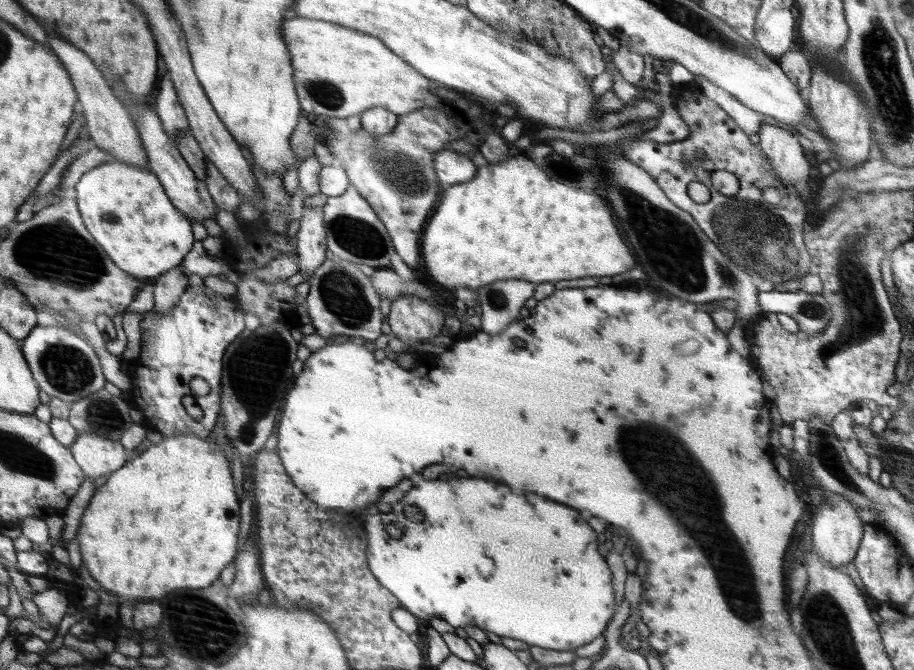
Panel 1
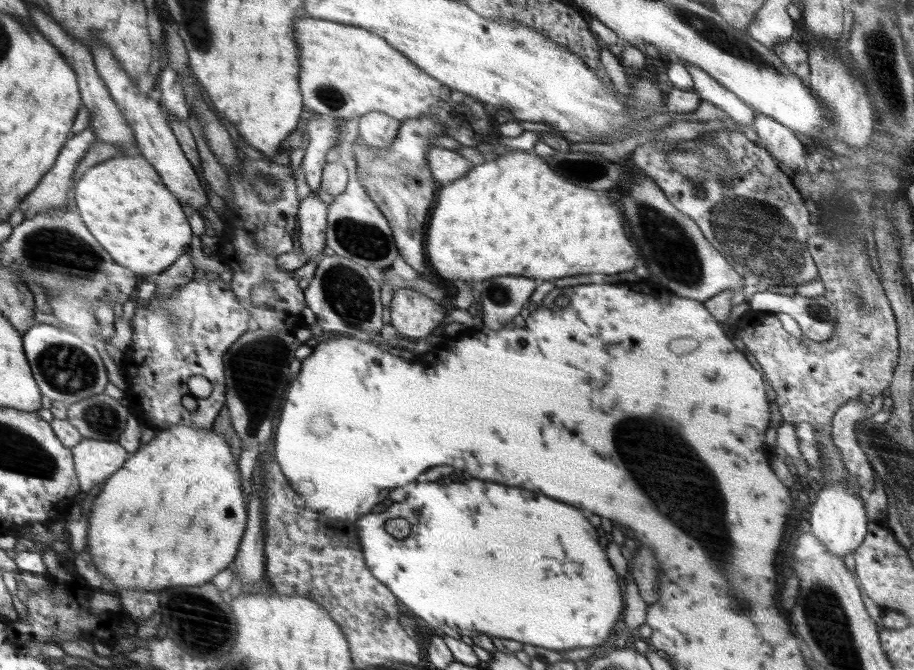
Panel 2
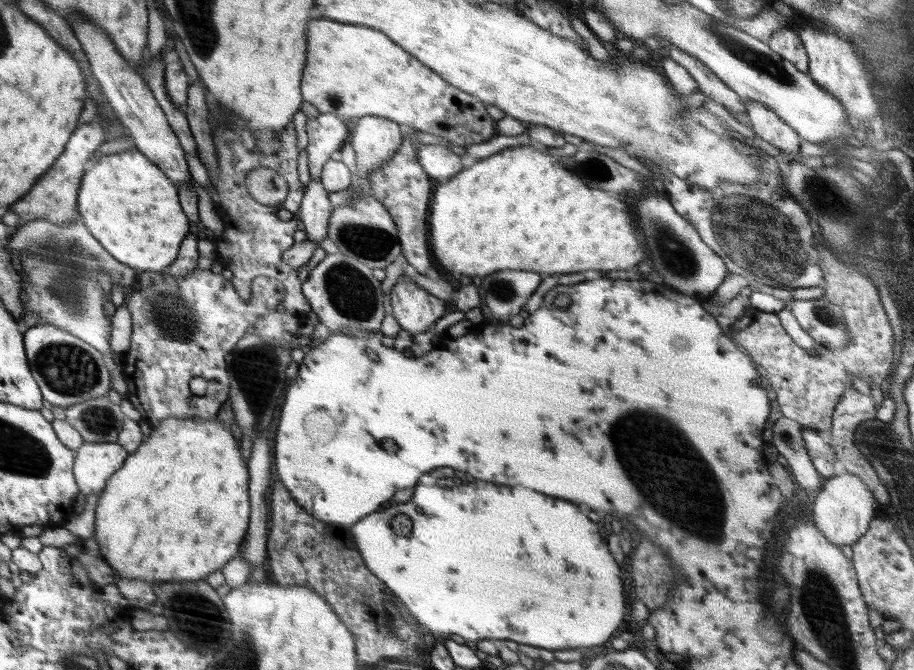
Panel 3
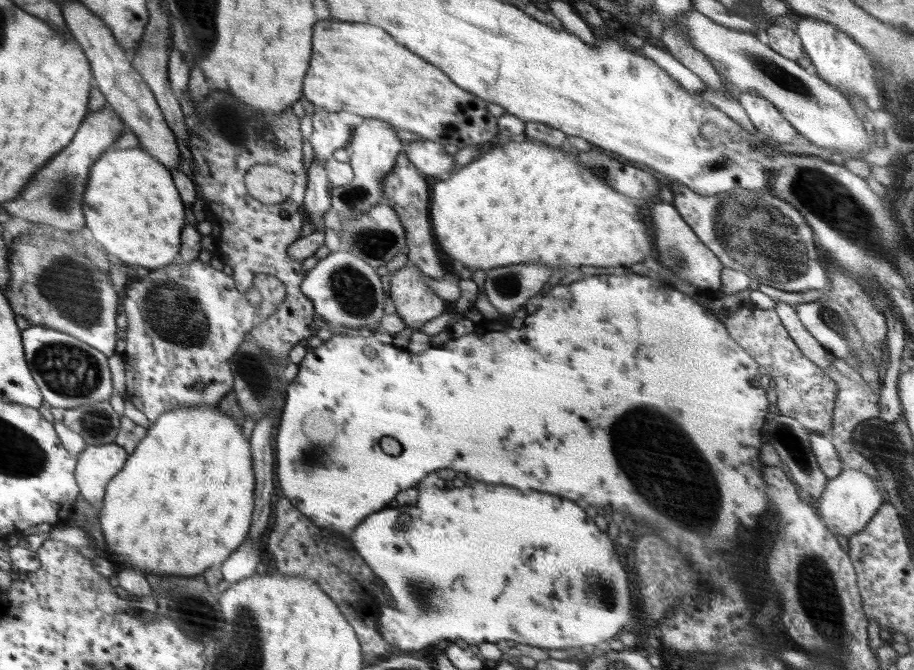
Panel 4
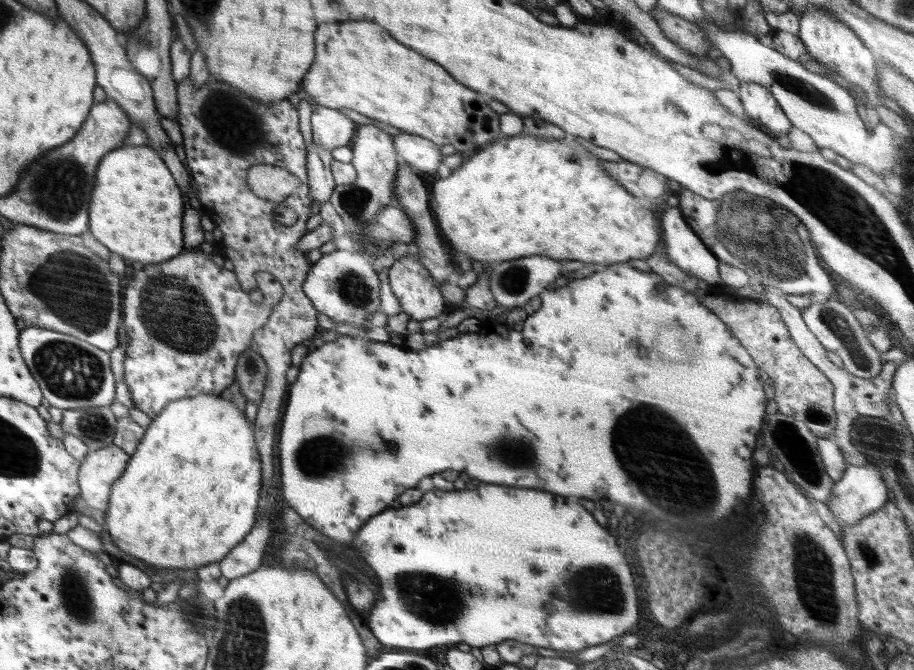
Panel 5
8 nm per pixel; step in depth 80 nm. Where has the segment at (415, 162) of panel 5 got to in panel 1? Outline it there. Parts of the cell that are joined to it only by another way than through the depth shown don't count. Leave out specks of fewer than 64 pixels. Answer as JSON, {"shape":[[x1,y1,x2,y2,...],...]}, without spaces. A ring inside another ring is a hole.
{"shape":[[451,148,437,152,435,168,439,183,446,189,452,184,468,182,475,177,478,169,468,159,468,155,459,153]]}

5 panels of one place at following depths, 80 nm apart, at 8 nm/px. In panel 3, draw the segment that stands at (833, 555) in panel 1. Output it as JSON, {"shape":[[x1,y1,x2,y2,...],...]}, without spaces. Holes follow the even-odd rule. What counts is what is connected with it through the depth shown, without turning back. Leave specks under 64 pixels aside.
{"shape":[[845,473,825,479,822,489,816,492,816,500,812,504,813,524,822,534,836,546,853,546,869,529,871,520,878,514,876,496,853,474]]}

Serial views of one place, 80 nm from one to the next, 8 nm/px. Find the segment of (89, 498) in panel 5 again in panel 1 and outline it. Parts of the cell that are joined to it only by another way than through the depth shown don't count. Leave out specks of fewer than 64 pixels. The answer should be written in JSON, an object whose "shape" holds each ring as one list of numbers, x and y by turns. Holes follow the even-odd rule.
{"shape":[[79,433,69,447,83,469,85,478,94,480,98,476,108,476,112,471,122,468,126,462,126,450,120,441,96,436,94,433]]}

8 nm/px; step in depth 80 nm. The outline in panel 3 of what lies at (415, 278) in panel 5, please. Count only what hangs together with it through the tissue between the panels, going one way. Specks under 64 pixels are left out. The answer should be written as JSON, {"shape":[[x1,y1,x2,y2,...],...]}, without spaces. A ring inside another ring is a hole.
{"shape":[[400,277,390,295,392,316,401,326,401,330,410,332,412,336,428,330,446,312,444,302,422,289,415,278]]}

